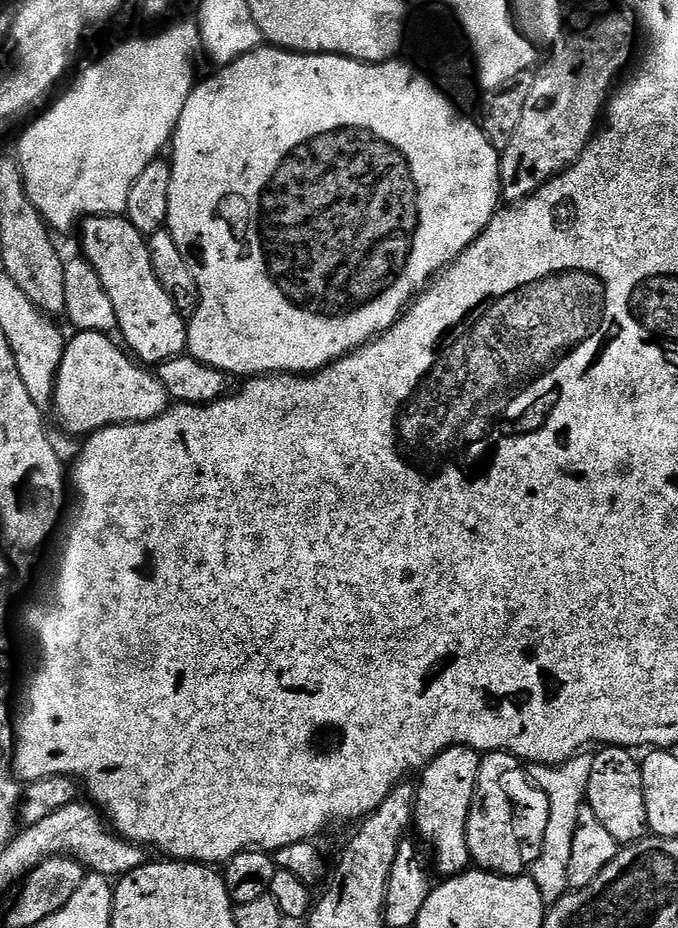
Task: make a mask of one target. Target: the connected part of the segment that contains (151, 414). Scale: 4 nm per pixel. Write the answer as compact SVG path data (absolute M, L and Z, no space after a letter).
M77 331L73 336L73 340L71 338L65 343L50 405L51 411L56 411L55 423L69 435L84 438L99 428L108 428L111 424L141 424L143 420L153 420L160 416L170 406L170 397L155 371L134 362L133 357L119 343L116 345L111 340L111 335Z

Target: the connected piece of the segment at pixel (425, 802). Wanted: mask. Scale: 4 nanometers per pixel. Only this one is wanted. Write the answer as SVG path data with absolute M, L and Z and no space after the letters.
M455 744L442 750L419 773L420 784L416 788L414 832L428 843L431 863L441 877L457 875L469 867L468 819L470 806L476 793L481 753L465 744Z

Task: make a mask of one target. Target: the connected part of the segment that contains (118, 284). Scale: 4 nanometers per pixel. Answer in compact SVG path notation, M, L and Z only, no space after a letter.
M95 214L79 225L79 232L80 244L84 247L82 256L102 280L115 327L116 324L120 327L127 351L148 366L181 355L188 347L186 318L176 309L170 294L162 290L162 282L158 282L154 274L154 266L150 266L150 250L145 233L135 228L123 215Z

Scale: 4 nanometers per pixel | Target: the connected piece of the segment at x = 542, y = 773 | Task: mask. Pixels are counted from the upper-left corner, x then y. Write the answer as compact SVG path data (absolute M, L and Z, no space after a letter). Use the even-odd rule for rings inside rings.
M581 750L561 764L527 765L528 776L541 788L548 799L548 821L544 831L544 841L540 843L540 853L530 865L532 881L538 886L546 902L555 902L569 891L568 867L570 866L570 849L574 846L574 830L578 826L578 814L585 807L592 769L592 756ZM568 788L573 788L580 796L564 796Z

